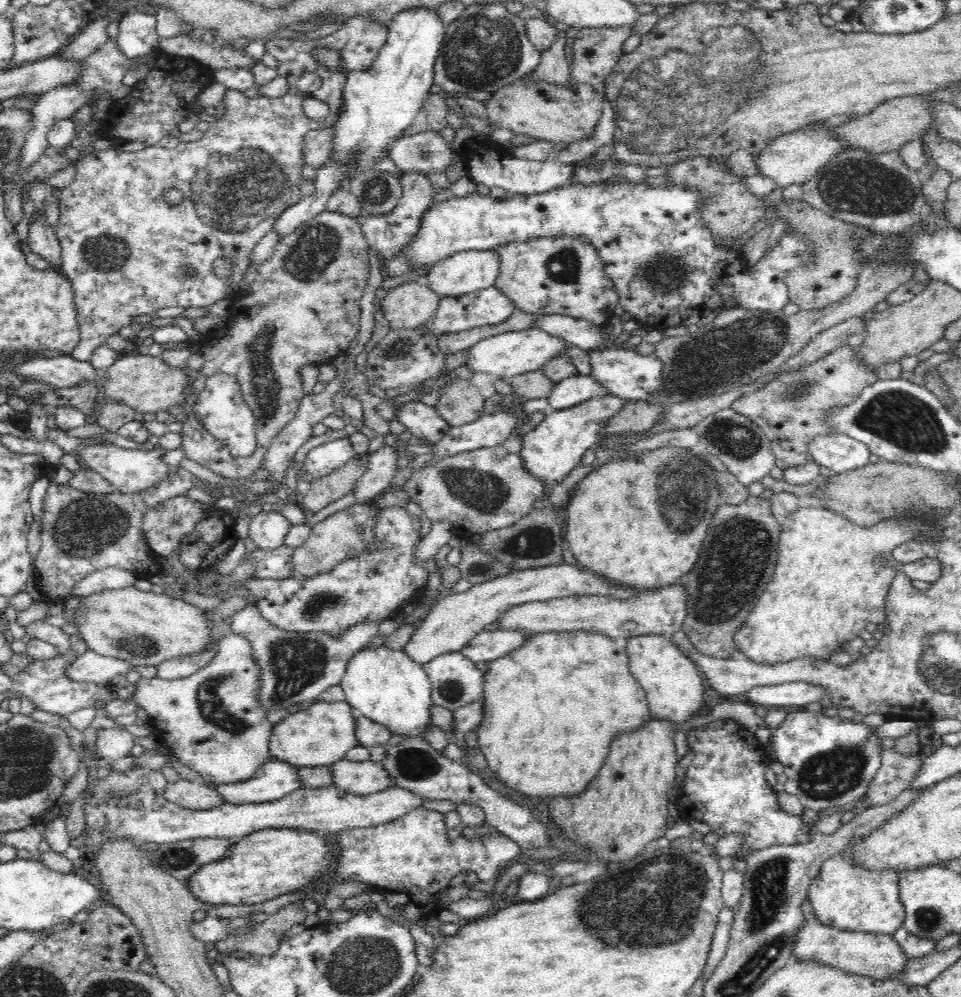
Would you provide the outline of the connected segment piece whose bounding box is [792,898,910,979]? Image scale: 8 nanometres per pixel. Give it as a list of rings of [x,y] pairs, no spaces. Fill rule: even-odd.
[[[804,898],[801,911],[804,922],[797,932],[797,939],[792,947],[794,958],[800,962],[815,960],[824,966],[833,966],[842,972],[849,972],[856,976],[888,979],[897,975],[905,967],[905,962],[910,959],[899,947],[892,934],[841,931],[822,924],[814,915],[814,907],[809,902],[809,898]]]

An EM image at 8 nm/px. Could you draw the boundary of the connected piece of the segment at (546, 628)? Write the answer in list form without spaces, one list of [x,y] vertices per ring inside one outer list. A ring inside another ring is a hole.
[[[683,583],[664,587],[654,594],[642,594],[632,598],[614,598],[613,596],[564,596],[528,602],[508,609],[498,620],[499,629],[518,631],[520,633],[542,632],[598,632],[608,638],[641,637],[648,635],[662,635],[671,638],[684,625],[687,614],[687,598]],[[632,622],[632,632],[626,624]]]

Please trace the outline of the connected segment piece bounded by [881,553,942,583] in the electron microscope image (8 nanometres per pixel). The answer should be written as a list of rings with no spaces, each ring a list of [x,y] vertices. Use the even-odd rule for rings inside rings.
[[[884,553],[881,558],[884,566],[895,568],[898,573],[905,574],[912,580],[923,580],[924,582],[936,582],[942,574],[940,560],[932,558],[922,558],[917,561],[900,562],[894,559],[892,553]]]

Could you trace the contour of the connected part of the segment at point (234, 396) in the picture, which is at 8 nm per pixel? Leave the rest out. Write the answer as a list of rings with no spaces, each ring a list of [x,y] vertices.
[[[221,373],[208,377],[196,400],[192,409],[197,413],[198,421],[212,436],[226,445],[232,456],[250,456],[254,452],[257,443],[256,418],[252,409],[245,403],[235,376]]]

